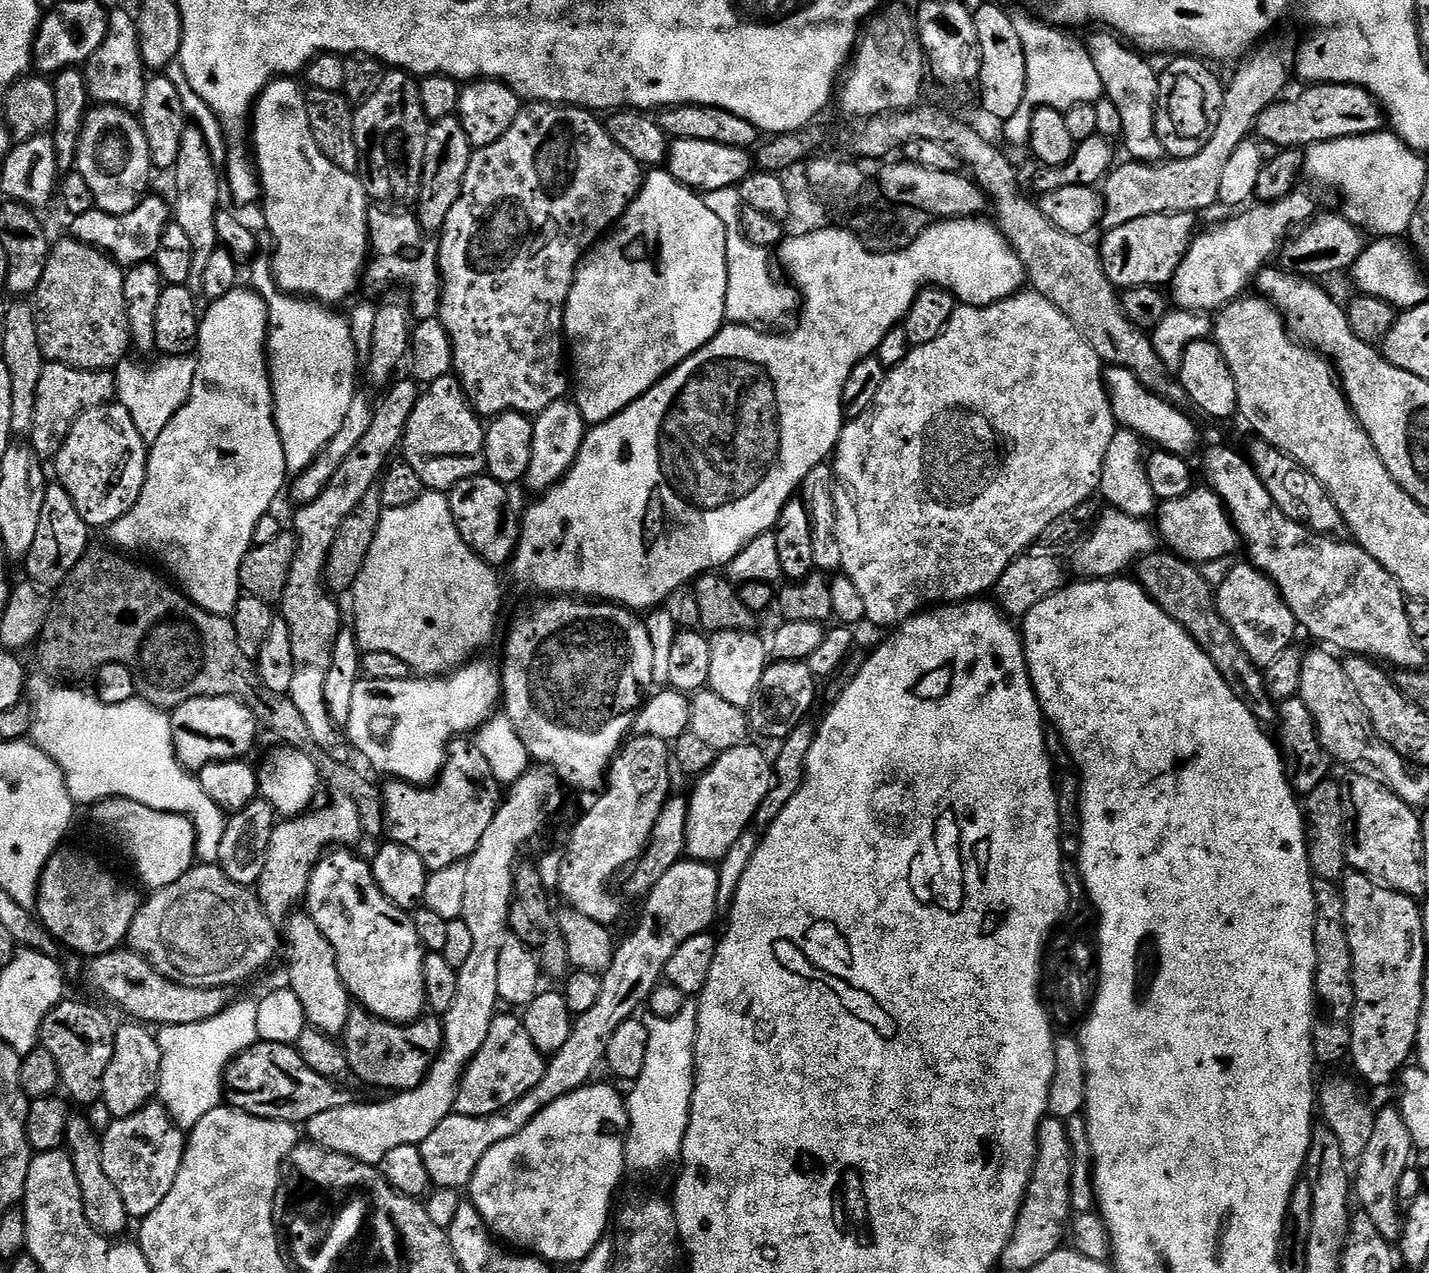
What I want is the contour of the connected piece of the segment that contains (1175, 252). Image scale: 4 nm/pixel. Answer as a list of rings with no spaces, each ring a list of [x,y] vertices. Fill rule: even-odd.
[[[1190,212],[1150,214],[1146,218],[1134,218],[1134,222],[1126,222],[1126,226],[1107,229],[1103,233],[1104,241],[1098,244],[1106,278],[1110,278],[1117,290],[1171,285],[1182,258],[1197,235],[1196,220]]]

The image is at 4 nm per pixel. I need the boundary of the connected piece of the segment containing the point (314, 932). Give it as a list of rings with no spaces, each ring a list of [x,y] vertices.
[[[293,911],[286,923],[288,925],[283,925],[282,936],[287,947],[288,944],[292,947],[288,952],[287,987],[298,997],[298,1002],[302,1002],[307,1027],[317,1028],[322,1034],[333,1038],[343,1037],[350,1014],[354,1011],[354,1001],[342,982],[342,974],[338,974],[334,946],[330,946],[326,934],[318,930],[318,922],[314,922],[307,911]]]

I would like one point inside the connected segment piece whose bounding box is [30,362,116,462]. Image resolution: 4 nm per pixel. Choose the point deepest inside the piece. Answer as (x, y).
(64, 394)

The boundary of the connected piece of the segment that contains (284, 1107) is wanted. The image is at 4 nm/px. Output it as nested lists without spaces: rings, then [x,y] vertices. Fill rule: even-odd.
[[[260,1040],[247,1048],[241,1056],[233,1060],[228,1071],[224,1073],[224,1091],[226,1100],[231,1107],[240,1112],[245,1112],[258,1118],[267,1120],[281,1120],[297,1126],[307,1125],[310,1118],[322,1114],[325,1110],[338,1110],[338,1106],[346,1106],[350,1103],[350,1096],[340,1089],[341,1085],[335,1080],[322,1078],[322,1074],[314,1074],[306,1062],[296,1053],[291,1044],[271,1044]]]

